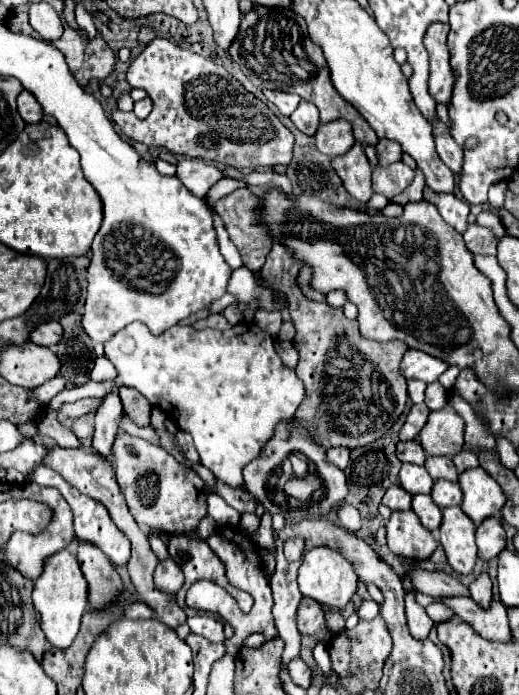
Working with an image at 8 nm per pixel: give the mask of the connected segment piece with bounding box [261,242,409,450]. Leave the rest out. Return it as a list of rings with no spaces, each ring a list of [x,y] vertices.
[[[275,242],[261,268],[267,284],[287,296],[297,330],[293,346],[299,350],[299,364],[295,372],[303,380],[307,396],[295,418],[309,428],[313,438],[325,444],[325,448],[347,446],[353,450],[383,436],[401,416],[407,402],[407,380],[399,372],[399,364],[409,346],[401,340],[377,342],[363,338],[357,320],[345,318],[343,308],[309,300],[297,284],[301,266],[303,262],[295,258],[289,246]]]

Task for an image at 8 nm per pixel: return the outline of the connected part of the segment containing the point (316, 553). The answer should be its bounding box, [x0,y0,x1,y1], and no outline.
[299,548,357,610]

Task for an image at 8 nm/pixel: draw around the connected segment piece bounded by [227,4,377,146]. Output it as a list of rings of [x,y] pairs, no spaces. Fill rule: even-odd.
[[[255,4],[247,14],[243,14],[239,32],[227,52],[255,86],[293,92],[319,108],[321,122],[345,118],[351,122],[355,138],[361,144],[377,144],[375,130],[367,124],[367,120],[363,120],[363,116],[351,104],[347,104],[347,100],[343,100],[339,92],[335,92],[321,48],[309,38],[305,20],[289,8],[269,8]]]

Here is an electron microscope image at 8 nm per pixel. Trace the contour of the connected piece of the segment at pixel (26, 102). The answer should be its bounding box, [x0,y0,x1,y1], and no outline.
[17,90,43,124]

